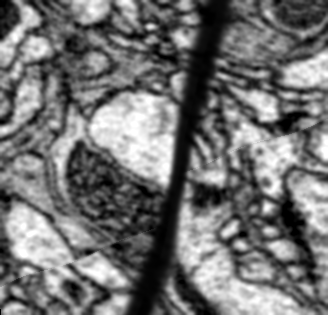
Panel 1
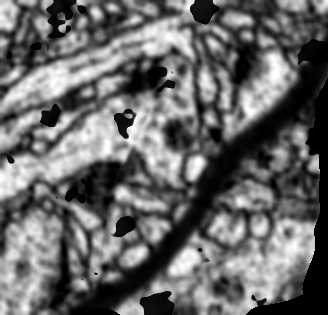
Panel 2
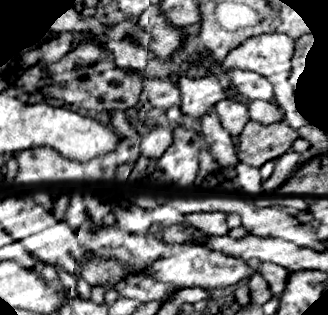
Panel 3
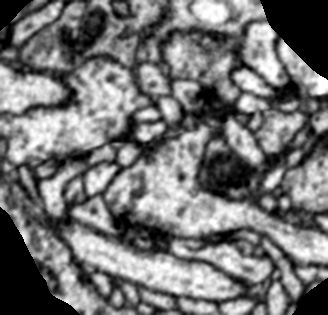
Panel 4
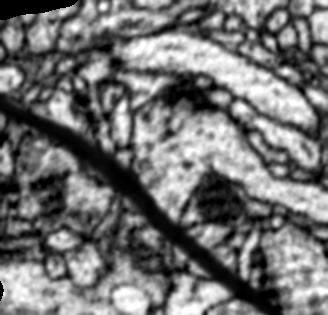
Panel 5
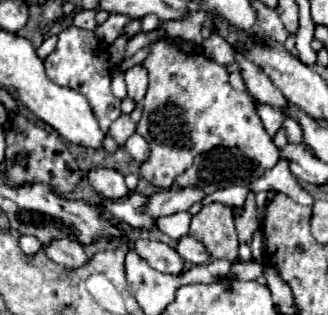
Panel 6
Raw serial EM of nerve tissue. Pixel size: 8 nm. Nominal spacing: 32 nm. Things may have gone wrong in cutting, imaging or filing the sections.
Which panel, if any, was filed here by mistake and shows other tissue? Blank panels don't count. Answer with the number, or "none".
1

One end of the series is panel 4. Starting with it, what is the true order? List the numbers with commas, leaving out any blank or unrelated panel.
4, 5, 2, 3, 6

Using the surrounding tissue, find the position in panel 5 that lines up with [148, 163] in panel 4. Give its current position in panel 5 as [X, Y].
[147, 162]

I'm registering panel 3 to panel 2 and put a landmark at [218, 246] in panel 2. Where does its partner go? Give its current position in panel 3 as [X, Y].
[195, 3]

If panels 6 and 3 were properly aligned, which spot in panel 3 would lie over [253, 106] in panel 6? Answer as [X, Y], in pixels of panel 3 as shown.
[193, 213]

